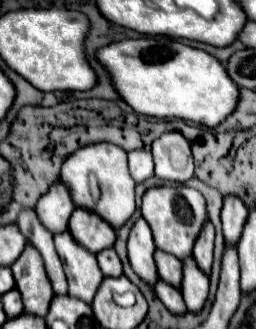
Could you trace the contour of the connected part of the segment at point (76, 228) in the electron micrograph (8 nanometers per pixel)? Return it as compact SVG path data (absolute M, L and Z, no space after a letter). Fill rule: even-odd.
M74 211L68 223L68 231L78 245L94 255L112 247L116 239L112 227L108 227L108 223L102 219L96 219L96 215L88 215L88 211Z

